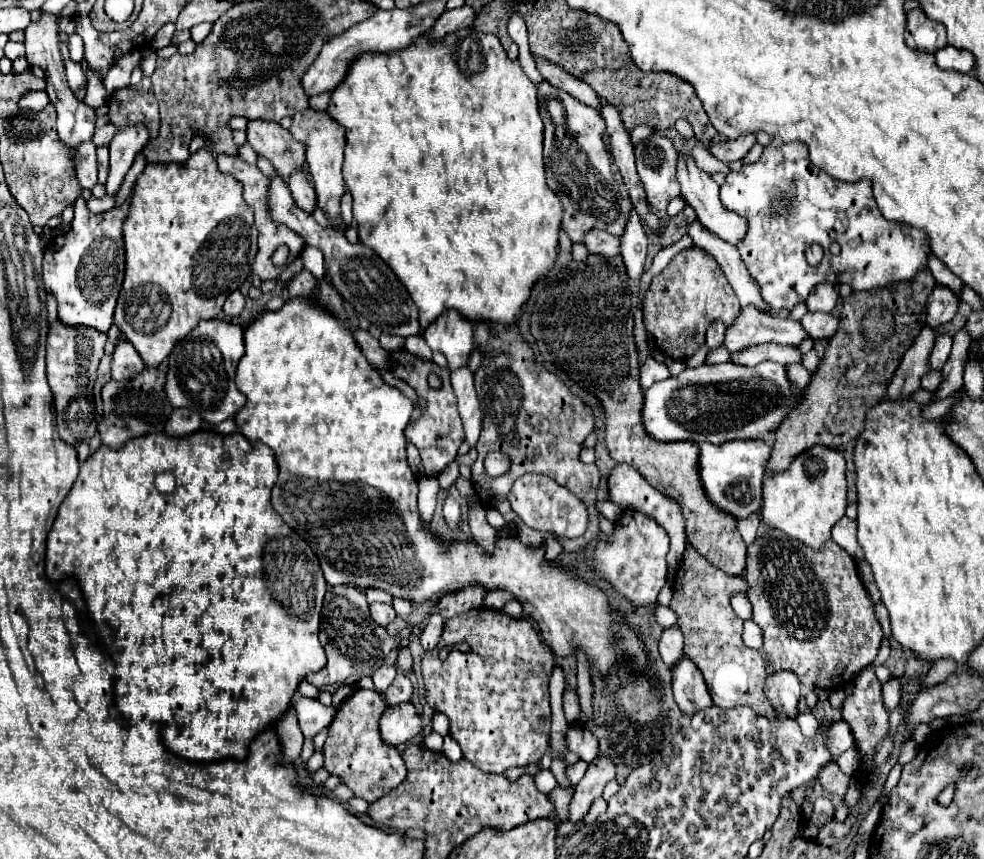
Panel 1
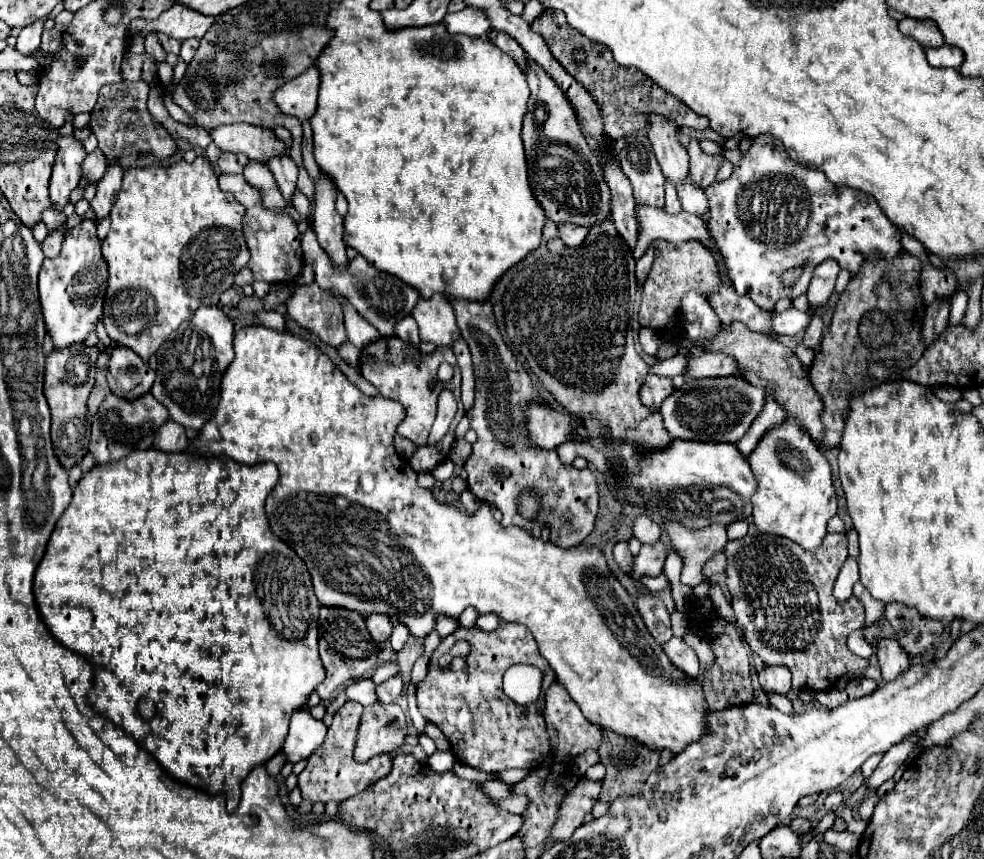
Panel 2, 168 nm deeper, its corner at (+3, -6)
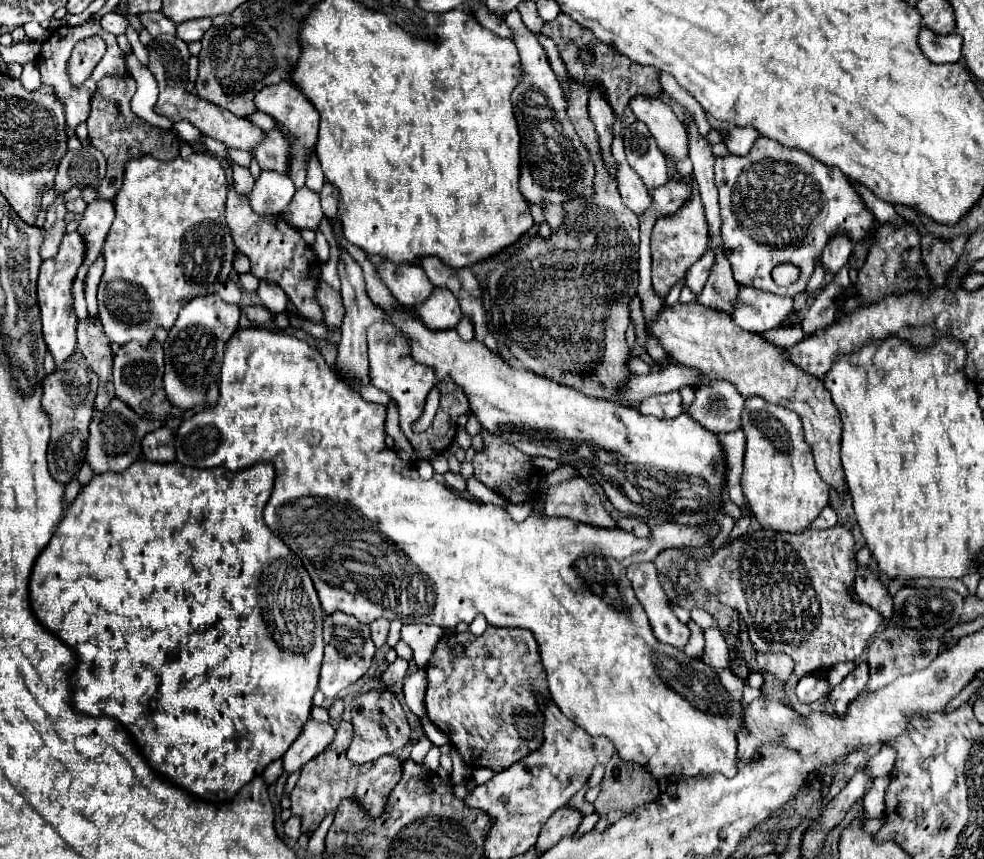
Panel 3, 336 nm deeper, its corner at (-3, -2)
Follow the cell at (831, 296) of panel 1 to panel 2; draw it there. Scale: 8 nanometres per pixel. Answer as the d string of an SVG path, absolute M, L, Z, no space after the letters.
M827 258L823 260L817 268L815 268L815 274L811 278L811 284L809 284L809 290L807 290L807 296L809 296L809 304L813 308L819 308L823 306L831 292L835 290L835 280L837 280L837 274L839 274L839 262L833 260L833 258Z

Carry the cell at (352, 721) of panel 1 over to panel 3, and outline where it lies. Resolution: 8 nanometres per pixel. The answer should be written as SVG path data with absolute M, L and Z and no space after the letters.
M341 720L335 740L321 754L317 754L311 762L307 762L301 768L301 776L291 792L291 810L293 810L293 816L299 816L303 820L305 830L315 830L321 824L321 820L331 810L337 808L339 800L347 796L357 796L373 818L383 814L385 800L401 778L401 760L397 756L381 756L375 762L357 766L345 756L351 740L353 740L353 724L347 720Z

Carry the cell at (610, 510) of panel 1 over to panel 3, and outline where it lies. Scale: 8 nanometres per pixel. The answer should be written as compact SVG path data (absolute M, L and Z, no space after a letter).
M653 562L631 564L627 568L627 578L631 580L635 594L649 616L657 640L685 650L689 642L689 628L679 622L679 618L669 610L669 598L663 590L663 584L657 580L657 570Z

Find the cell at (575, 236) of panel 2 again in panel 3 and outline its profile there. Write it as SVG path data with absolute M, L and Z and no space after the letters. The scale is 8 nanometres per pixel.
M543 204L543 210L545 210L547 224L551 228L559 228L559 224L563 224L563 218L565 218L563 206L559 206L559 204Z

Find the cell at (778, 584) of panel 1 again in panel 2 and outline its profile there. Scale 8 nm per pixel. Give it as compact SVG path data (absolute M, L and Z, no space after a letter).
M753 534L739 540L729 540L723 548L727 558L727 588L731 592L731 606L735 612L735 620L743 630L743 636L749 648L767 664L787 666L793 674L793 690L827 690L833 686L843 674L859 672L869 666L865 658L855 656L845 640L851 632L863 626L865 622L865 608L863 604L851 596L845 604L835 602L831 590L837 574L847 560L847 536L845 534L827 534L823 544L813 552L803 550L799 544L791 542L789 538L779 538L771 534Z

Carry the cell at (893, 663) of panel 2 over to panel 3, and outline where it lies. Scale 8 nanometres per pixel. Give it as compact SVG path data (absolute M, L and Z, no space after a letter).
M857 568L857 578L855 578L855 592L859 596L859 602L873 606L875 612L881 612L885 626L889 628L889 616L893 612L893 598L889 596L887 588L883 586L881 576L873 574L869 568Z

